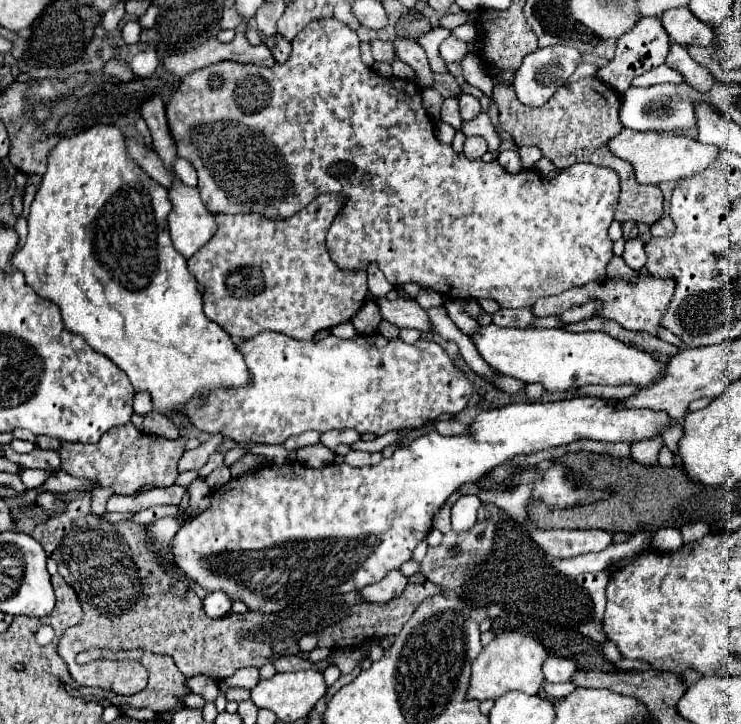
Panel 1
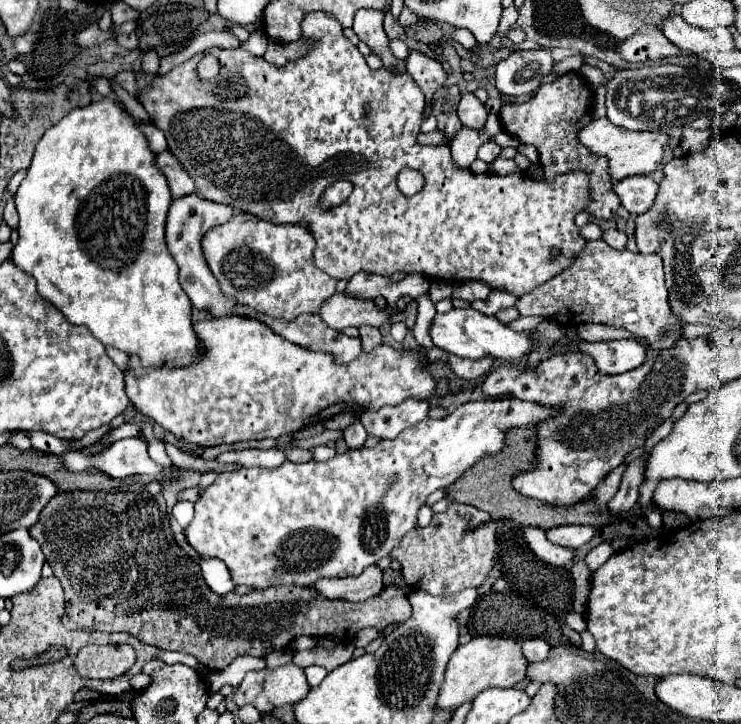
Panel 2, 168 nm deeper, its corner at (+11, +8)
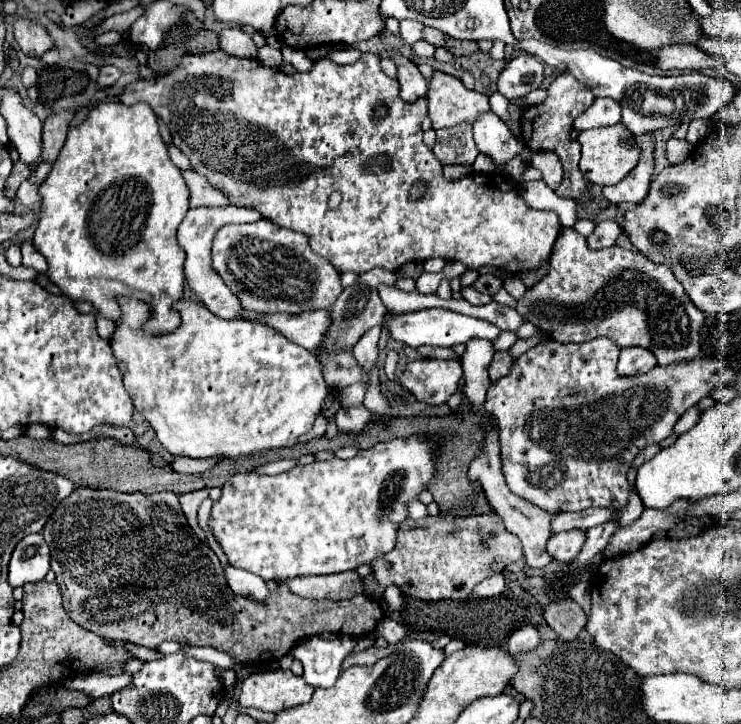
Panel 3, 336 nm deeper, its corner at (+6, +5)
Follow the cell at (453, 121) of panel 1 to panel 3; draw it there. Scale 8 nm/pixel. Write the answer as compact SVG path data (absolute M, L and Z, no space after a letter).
M469 122L449 130L437 130L437 144L433 146L433 152L441 164L473 164L479 150L473 142Z

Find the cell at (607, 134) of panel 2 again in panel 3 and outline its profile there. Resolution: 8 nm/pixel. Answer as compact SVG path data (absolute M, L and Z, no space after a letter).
M623 124L583 130L577 140L581 144L579 168L597 186L621 182L629 174L629 170L633 170L633 166L637 166L637 162L641 158L641 148L635 144L635 136L629 134Z

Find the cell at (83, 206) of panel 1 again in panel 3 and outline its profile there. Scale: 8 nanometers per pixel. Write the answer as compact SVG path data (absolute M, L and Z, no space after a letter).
M115 104L93 106L89 118L67 132L53 170L39 186L41 210L37 212L33 248L45 256L49 280L73 302L91 302L95 316L117 322L121 318L119 298L137 298L151 308L145 334L169 334L181 322L173 304L183 298L185 252L179 248L175 234L189 210L189 190L181 170L167 156L153 110L147 104Z

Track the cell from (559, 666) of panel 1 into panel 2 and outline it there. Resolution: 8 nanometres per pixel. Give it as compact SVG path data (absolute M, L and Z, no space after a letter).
M534 637L534 639L524 639L520 645L522 645L522 655L524 655L530 663L534 663L534 661L544 661L544 659L548 657L548 651L550 651L550 645L548 645L544 639L538 639L538 637Z

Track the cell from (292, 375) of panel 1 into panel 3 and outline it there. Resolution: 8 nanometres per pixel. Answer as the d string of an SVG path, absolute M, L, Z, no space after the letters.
M133 298L123 300L123 316L111 338L113 356L117 358L135 410L151 424L159 442L173 456L249 456L263 450L293 446L301 434L311 430L331 390L317 358L309 350L281 338L281 334L273 334L273 330L257 322L217 318L195 300L183 298L173 308L181 314L181 326L165 336L145 336L141 326L149 320L149 306Z

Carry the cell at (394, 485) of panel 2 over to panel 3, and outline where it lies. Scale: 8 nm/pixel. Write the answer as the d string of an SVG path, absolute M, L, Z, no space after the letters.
M441 434L409 436L359 450L351 460L333 458L327 462L311 462L277 476L259 476L255 472L235 474L223 486L221 498L213 502L209 528L231 566L253 572L263 580L289 580L355 570L393 550L397 526L409 518L409 502L419 500L419 494L427 490L429 482L437 476L439 448Z

